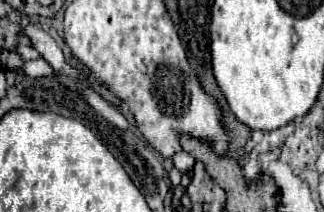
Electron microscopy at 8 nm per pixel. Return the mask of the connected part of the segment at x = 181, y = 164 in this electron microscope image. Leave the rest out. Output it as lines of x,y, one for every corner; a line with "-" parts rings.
178,152
172,156
172,166
184,176
184,174
190,174
194,170
194,158
188,154
188,152

